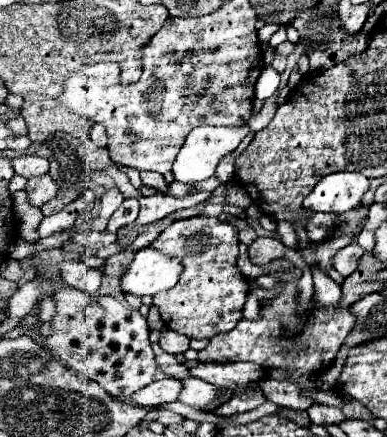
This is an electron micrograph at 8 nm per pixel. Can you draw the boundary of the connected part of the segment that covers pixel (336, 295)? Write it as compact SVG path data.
M309 266L311 274L313 274L313 300L321 306L333 306L339 302L341 298L341 286L335 284L323 270L319 270L317 266Z

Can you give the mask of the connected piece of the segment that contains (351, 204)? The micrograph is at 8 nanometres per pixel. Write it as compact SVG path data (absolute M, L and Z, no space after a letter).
M335 172L313 188L303 206L313 212L345 214L361 206L363 194L369 190L369 178L355 172Z

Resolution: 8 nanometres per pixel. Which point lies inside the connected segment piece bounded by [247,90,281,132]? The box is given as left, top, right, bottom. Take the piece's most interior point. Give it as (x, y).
(261, 119)

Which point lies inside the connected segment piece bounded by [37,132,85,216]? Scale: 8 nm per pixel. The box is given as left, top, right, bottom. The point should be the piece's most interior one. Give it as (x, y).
(60, 149)

